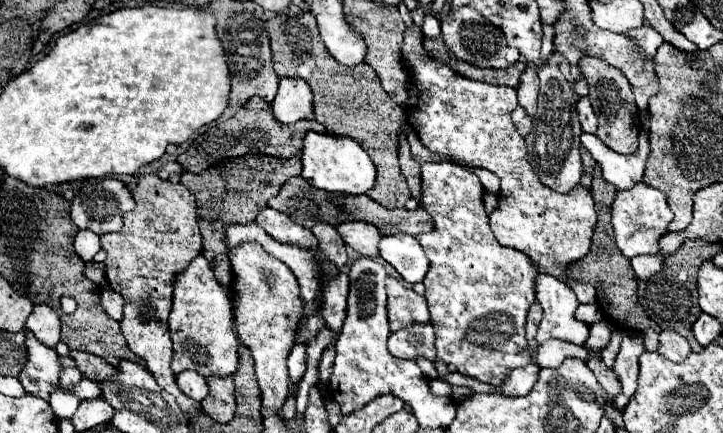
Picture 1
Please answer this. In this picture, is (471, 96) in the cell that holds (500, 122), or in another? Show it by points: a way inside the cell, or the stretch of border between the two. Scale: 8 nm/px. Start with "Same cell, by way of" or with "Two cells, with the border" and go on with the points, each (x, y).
Same cell, by way of (495, 119)

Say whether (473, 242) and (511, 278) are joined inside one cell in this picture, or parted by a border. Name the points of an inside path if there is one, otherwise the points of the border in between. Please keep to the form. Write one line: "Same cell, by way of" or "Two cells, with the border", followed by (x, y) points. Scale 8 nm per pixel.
Same cell, by way of (513, 276)

